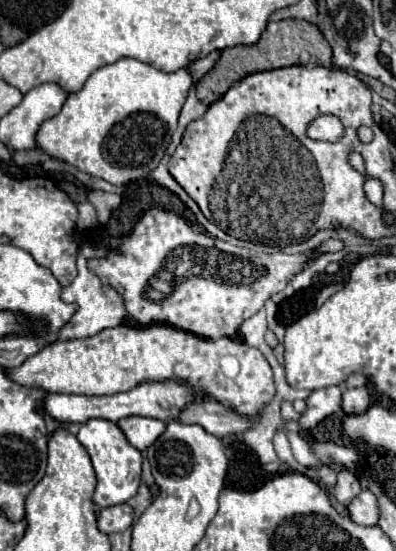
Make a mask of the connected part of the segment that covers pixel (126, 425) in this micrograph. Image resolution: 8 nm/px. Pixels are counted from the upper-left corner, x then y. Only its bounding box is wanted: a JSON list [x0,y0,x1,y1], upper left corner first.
[117,417,165,451]

